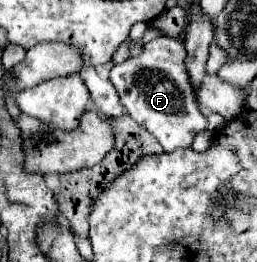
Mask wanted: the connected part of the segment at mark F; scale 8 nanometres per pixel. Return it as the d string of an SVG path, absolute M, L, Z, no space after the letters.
M159 37L143 45L143 51L109 71L109 81L119 93L121 105L131 119L143 125L167 153L189 147L193 137L207 127L205 115L199 111L195 93L185 71L185 45L181 39Z

